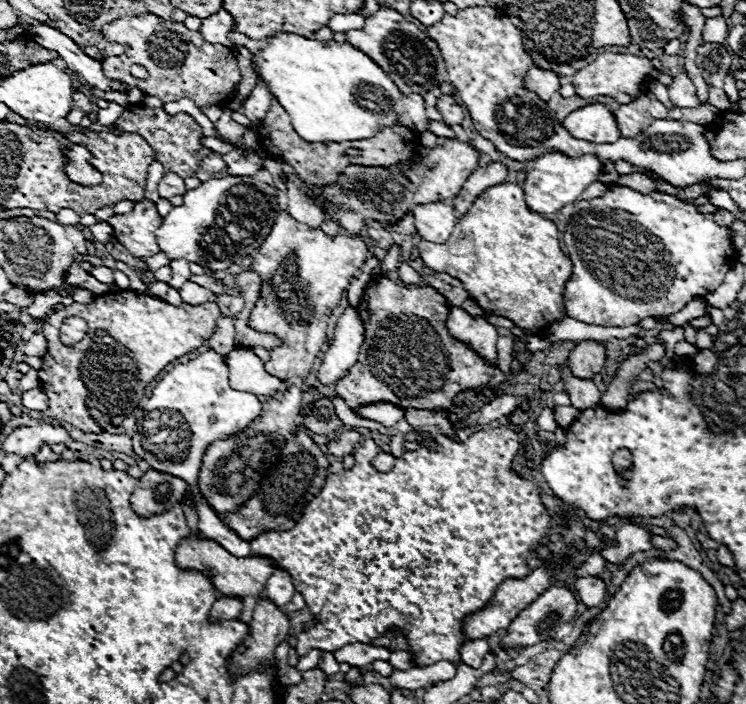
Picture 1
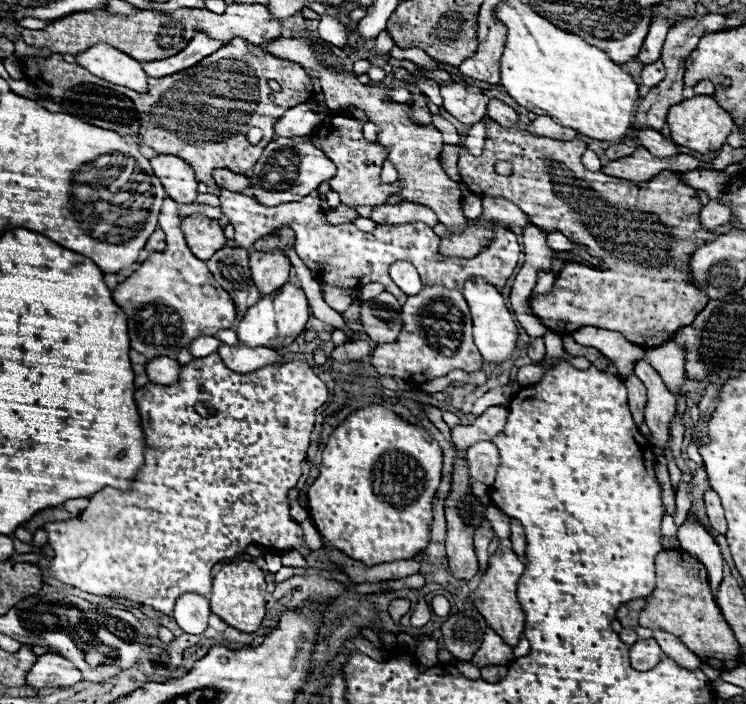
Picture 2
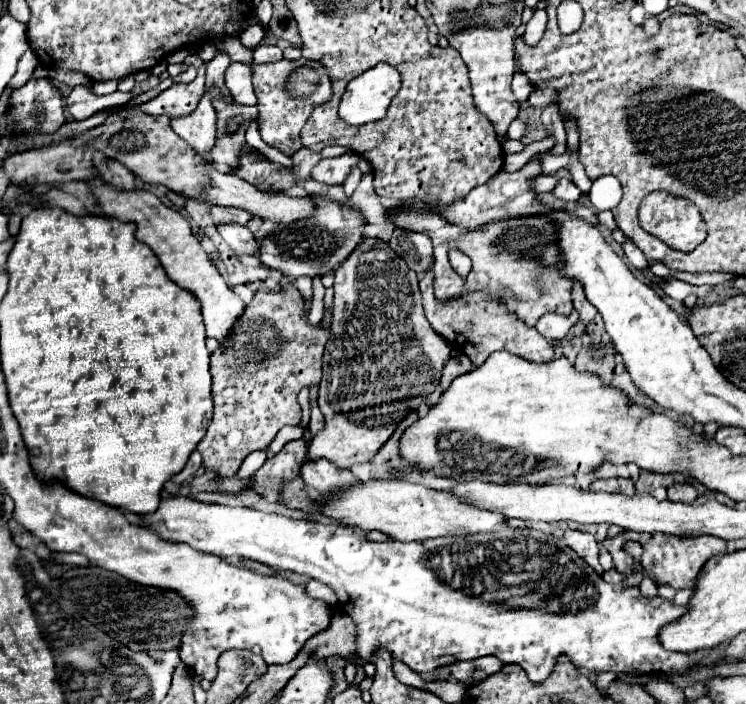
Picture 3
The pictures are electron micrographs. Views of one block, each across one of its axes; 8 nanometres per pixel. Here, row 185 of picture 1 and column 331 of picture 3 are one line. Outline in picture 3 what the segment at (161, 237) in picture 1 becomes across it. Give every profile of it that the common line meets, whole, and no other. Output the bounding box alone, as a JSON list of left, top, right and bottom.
[260,200,364,278]

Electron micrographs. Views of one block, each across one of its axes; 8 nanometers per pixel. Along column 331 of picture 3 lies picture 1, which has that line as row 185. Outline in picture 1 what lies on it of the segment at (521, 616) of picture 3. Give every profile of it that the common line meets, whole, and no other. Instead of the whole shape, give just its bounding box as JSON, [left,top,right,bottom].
[524,152,602,214]

